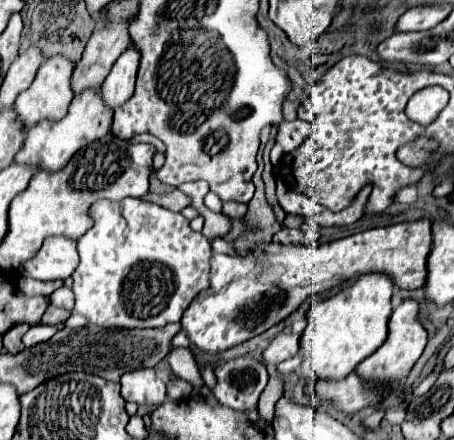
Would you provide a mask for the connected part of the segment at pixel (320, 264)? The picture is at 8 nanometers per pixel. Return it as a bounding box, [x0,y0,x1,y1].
[182,220,430,354]

